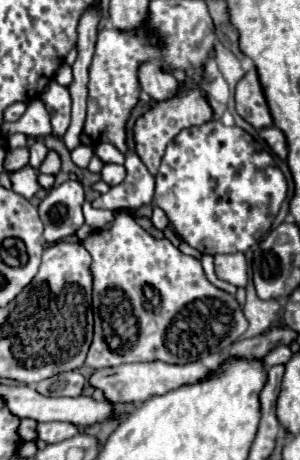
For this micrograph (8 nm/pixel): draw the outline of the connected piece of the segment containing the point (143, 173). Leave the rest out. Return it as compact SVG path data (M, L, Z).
M126 154L126 172L128 176L118 186L112 186L106 194L98 196L92 202L92 208L106 208L106 210L122 210L122 208L140 208L150 204L154 198L154 176L142 164L142 160L134 154Z

